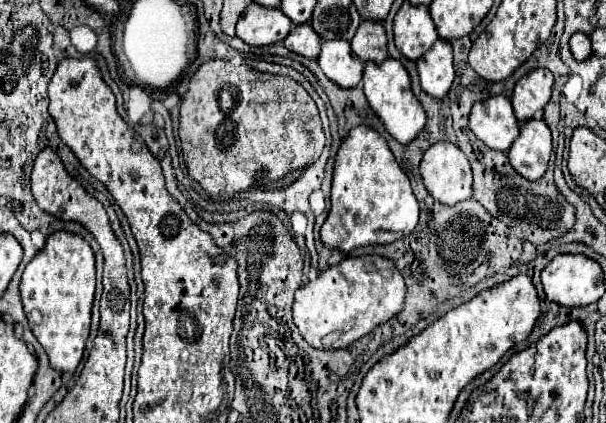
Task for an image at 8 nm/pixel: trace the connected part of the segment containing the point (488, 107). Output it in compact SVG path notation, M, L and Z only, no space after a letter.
M495 95L485 101L477 101L471 109L471 131L489 149L507 153L517 139L519 123L513 115L511 101L505 95Z

